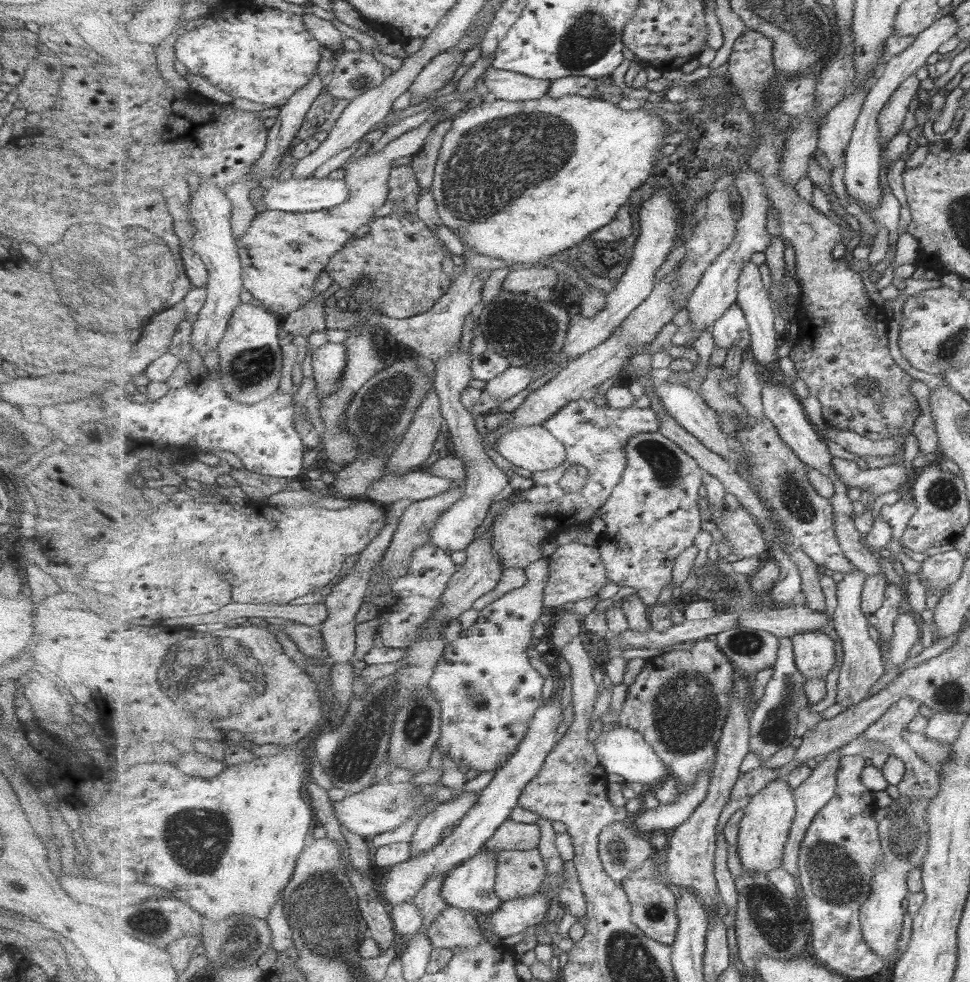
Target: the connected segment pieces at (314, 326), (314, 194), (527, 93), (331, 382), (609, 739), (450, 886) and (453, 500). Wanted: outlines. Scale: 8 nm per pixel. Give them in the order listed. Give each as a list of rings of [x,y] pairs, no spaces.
[[[333,282],[321,297],[314,298],[299,310],[282,317],[281,328],[286,329],[291,337],[296,335],[307,337],[309,334],[325,332],[328,329],[327,312],[323,305],[325,300],[338,289],[339,285]]]
[[[291,177],[287,180],[270,179],[263,184],[264,190],[261,194],[261,204],[266,210],[277,210],[285,212],[317,212],[327,210],[349,200],[352,189],[344,179],[336,180],[327,177],[315,178],[307,177],[306,179],[296,179]]]
[[[491,66],[484,76],[484,85],[497,100],[519,102],[547,96],[553,81],[539,80],[517,72],[501,71]]]
[[[327,341],[313,351],[312,366],[315,393],[320,401],[329,393],[339,389],[339,379],[343,377],[343,371],[347,367],[347,355],[347,348],[343,342]]]
[[[629,727],[607,728],[594,741],[601,764],[607,774],[616,774],[623,777],[625,782],[639,782],[640,784],[655,784],[663,776],[670,776],[671,770],[664,764],[664,760],[657,754],[656,749],[645,740],[645,737]]]
[[[485,846],[481,853],[461,863],[459,867],[451,869],[449,876],[443,882],[443,890],[441,890],[449,906],[461,907],[469,913],[481,911],[487,914],[497,912],[501,908],[503,901],[496,893],[497,866],[499,866],[497,855],[495,855],[497,851],[497,849]]]
[[[465,479],[457,480],[460,488],[457,491],[446,493],[436,498],[423,501],[415,501],[409,505],[400,516],[400,524],[396,534],[392,538],[390,548],[384,554],[384,574],[391,580],[397,580],[401,576],[409,574],[409,566],[414,554],[419,548],[431,543],[431,530],[437,525],[437,520],[446,514],[463,496],[466,482]]]

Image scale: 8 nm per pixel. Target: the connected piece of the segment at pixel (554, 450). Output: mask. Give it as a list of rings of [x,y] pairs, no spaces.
[[[543,425],[504,432],[497,439],[495,450],[513,465],[531,473],[560,467],[568,458],[565,444]]]

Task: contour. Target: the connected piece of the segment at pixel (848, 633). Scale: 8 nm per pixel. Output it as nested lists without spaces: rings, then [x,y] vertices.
[[[859,569],[852,570],[836,584],[838,605],[831,616],[833,628],[842,642],[842,665],[838,674],[836,702],[846,708],[857,705],[871,696],[869,690],[886,671],[881,646],[869,636],[870,616],[861,609],[862,592],[868,577]]]

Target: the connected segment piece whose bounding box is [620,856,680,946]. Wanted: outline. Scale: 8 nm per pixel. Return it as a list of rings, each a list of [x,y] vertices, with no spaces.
[[[655,856],[649,857],[645,865],[635,870],[620,883],[628,893],[629,900],[633,904],[633,920],[637,926],[653,937],[653,940],[661,941],[663,944],[672,946],[676,942],[677,933],[680,930],[680,917],[677,916],[677,901],[675,894],[671,892],[669,885],[665,885],[657,880],[655,874],[658,861]]]

